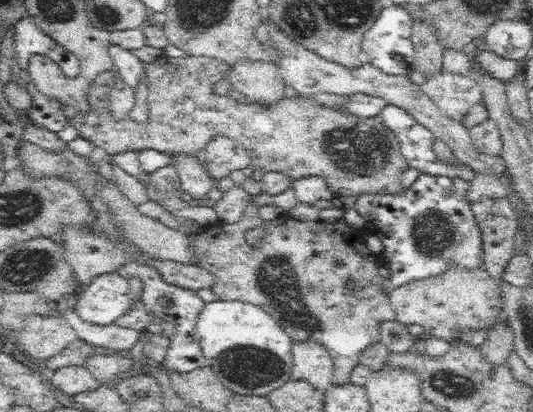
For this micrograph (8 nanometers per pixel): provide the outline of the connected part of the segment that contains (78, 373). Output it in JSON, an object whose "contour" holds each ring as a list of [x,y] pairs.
{"contour":[[[71,365],[58,368],[53,376],[51,387],[62,391],[66,396],[85,391],[94,391],[99,386],[95,377],[83,365]]]}

